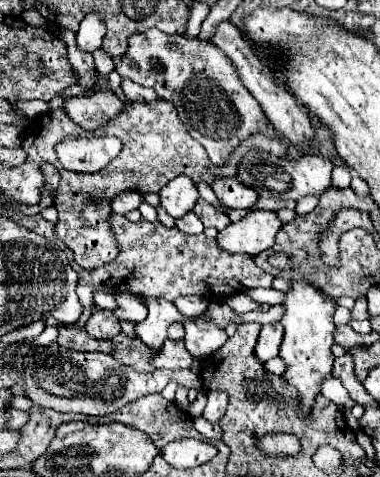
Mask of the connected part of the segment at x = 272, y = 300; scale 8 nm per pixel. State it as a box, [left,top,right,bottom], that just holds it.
[247,287,283,305]

